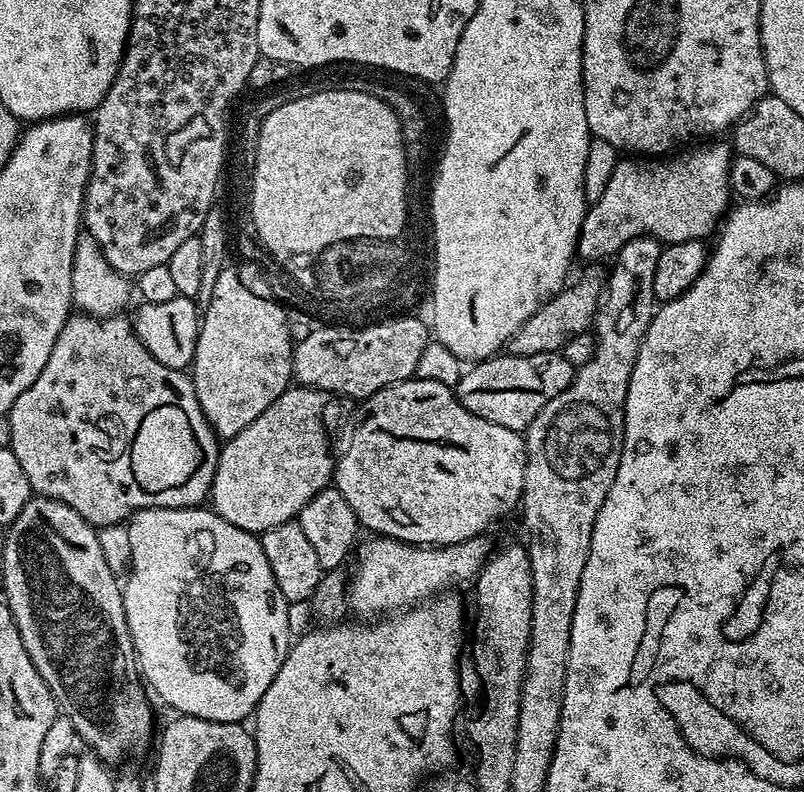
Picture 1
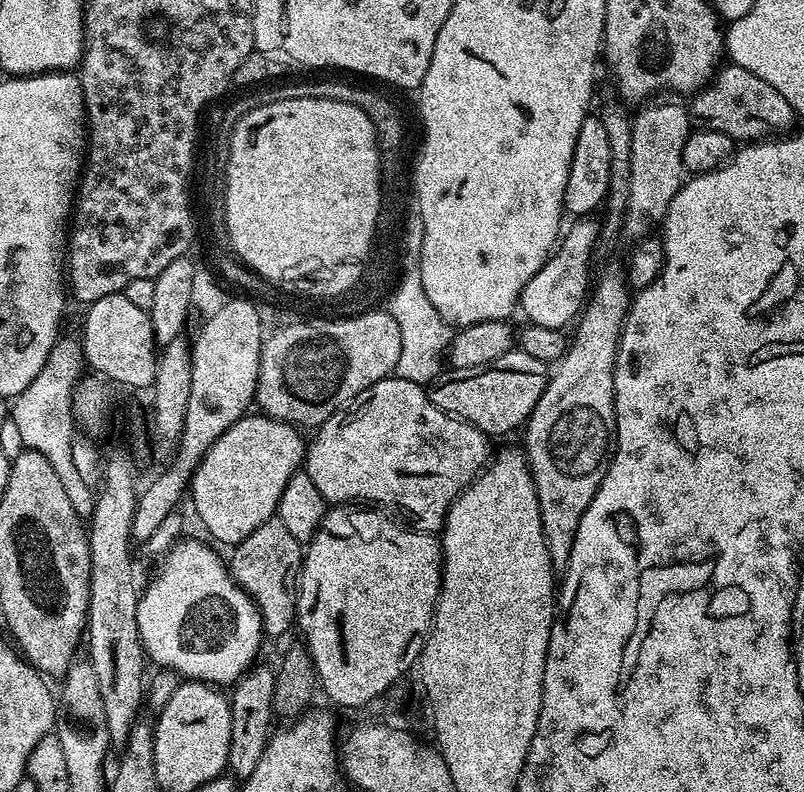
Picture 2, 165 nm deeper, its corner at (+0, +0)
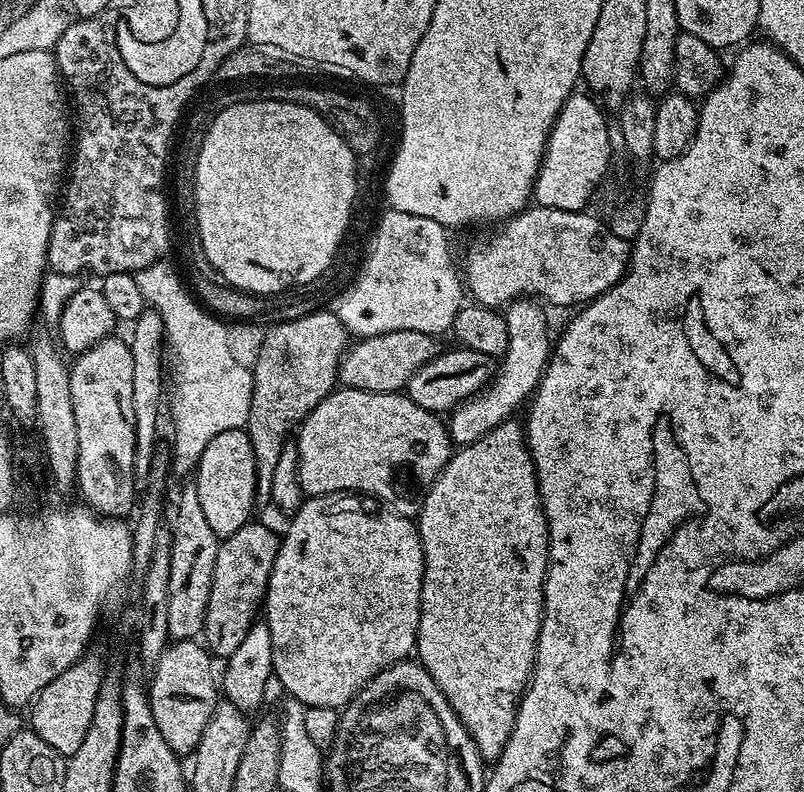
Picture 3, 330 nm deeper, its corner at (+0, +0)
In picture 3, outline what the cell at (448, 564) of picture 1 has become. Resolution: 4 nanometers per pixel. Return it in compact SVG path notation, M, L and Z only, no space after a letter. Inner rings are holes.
M333 494L331 496L310 496L296 509L288 529L282 532L280 549L270 574L268 595L262 605L273 643L273 670L275 679L280 679L282 687L293 700L300 700L309 708L326 706L337 710L351 702L362 689L382 670L394 666L400 660L407 660L413 655L420 621L420 595L424 577L424 555L420 541L420 529L407 516L398 516L391 510L380 510L375 516L364 509L365 501L356 494Z

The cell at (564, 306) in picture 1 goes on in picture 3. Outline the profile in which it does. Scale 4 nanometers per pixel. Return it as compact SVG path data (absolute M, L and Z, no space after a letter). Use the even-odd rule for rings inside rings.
M394 330L381 336L365 335L357 339L340 359L339 383L346 388L371 392L398 392L407 389L416 371L438 355L436 340L433 333L418 330Z

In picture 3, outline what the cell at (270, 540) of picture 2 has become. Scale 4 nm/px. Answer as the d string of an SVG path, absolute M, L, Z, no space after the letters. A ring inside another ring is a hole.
M255 522L244 524L219 541L202 633L203 643L213 657L227 658L233 654L261 615L280 541L277 533L275 536L266 525Z

